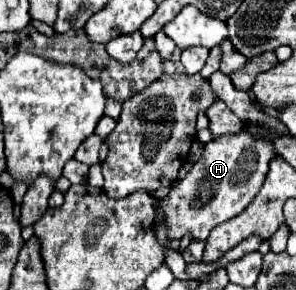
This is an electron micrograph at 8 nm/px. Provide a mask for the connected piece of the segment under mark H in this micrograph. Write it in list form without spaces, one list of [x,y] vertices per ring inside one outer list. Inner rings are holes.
[[[247,131],[221,135],[219,139],[209,141],[191,171],[181,181],[173,183],[165,199],[157,201],[155,219],[163,219],[169,239],[191,235],[193,241],[205,241],[213,227],[237,217],[253,201],[265,181],[273,157],[273,143],[253,139]]]

